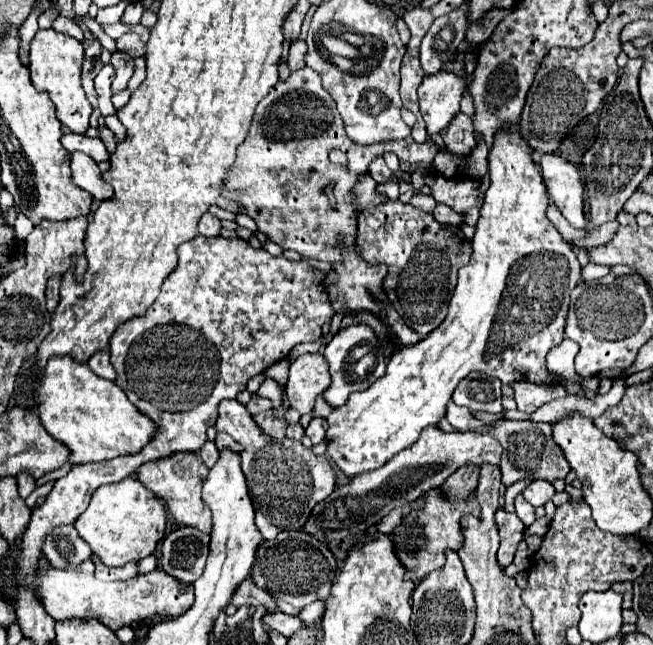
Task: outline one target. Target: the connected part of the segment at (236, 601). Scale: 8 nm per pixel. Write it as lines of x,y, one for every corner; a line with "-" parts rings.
244,579
244,581
238,585
238,589
234,591
234,597
232,597
232,605
236,605
236,607
242,607
242,605
248,605
248,607
250,607
250,605
254,605
254,607
266,605
268,611
274,611
274,609
276,609
272,597
270,597
264,589
256,587
252,579

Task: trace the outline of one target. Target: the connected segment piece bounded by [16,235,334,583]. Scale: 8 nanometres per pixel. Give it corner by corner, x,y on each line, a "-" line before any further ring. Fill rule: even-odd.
198,235
194,237
192,241
186,241
178,247
178,265
176,269
170,273
170,277
164,279
162,283
162,291
158,295
158,299
154,301
154,305
144,313
144,315
138,315
130,321
126,321
122,327
116,329
116,333
112,335
110,339
110,361
116,369
116,385
128,395
128,399
136,405
136,409
140,413
144,413
146,417
150,417
156,427
158,427
158,433
152,435
152,439
148,441
148,445
142,447
142,451
134,453
134,455
122,455
122,457
116,457
116,459
110,459
110,461
100,461
100,463
84,463
84,465
74,465
62,479
58,479
50,491
50,495
46,497
44,505
36,507
34,513
32,513
32,519
30,519
30,525
28,529
24,531
24,541
22,541
22,553
18,555
16,559
16,579
20,583
20,579
26,575
26,573
32,573
34,565
36,565
36,559
38,555
42,555
40,547
42,547
42,537
46,537
46,533
50,533
50,529
54,529
54,525
68,525
68,523
74,523
76,517
86,509
88,501
90,501
90,495
94,493
94,489
98,489
100,485
104,483
116,483
116,481
122,481
124,477
132,475
142,463
146,461
154,461
154,459
162,459
162,457
168,457
172,453
178,453
178,451
200,451
200,447
206,443
206,431
208,427
214,425
216,417
218,417
218,403
224,401
224,399
234,399
240,391
246,389
246,383
250,377
258,375
258,373
264,373
270,365
274,365
276,361
282,361
288,357
288,353
292,351
294,345
298,343
306,343
306,341
318,341
322,337
322,325
330,323
332,321
332,305
330,305
330,299
326,295
326,291
322,291
322,271
310,267
308,263
304,261
288,261
286,257
272,257
268,251
264,251
262,247
260,249
254,249
248,241
240,239
240,237
234,237
234,239
224,239
224,237
204,237
204,235

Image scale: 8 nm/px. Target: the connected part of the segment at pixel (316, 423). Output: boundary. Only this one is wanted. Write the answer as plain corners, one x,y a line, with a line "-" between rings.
312,419
306,427
306,435
310,437
312,445
318,445
326,437
326,419

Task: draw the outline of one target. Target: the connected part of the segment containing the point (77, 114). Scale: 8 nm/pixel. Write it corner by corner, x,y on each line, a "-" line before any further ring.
40,29
30,45
30,79
38,91
46,91
50,101
56,107
56,117
62,125
66,125
72,133
84,135
88,129
88,121
92,115
92,105
88,103
82,83
82,43
74,37
56,33
54,29

